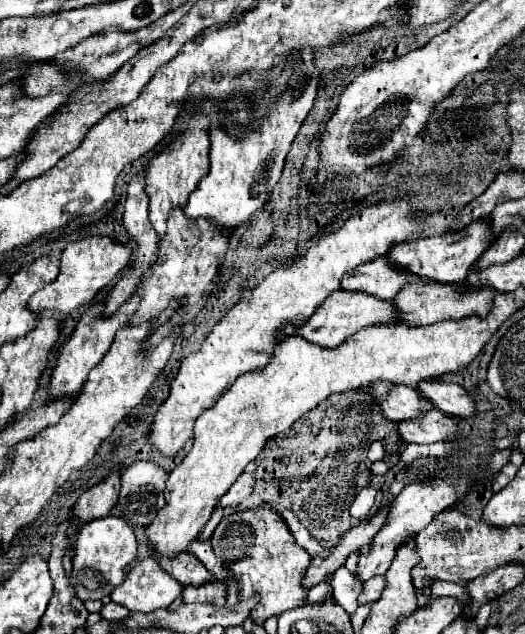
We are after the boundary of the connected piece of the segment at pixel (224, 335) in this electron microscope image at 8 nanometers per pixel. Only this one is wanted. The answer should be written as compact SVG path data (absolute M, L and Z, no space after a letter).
M406 202L364 208L360 214L348 218L338 232L324 236L294 264L282 266L266 276L250 296L242 298L222 316L204 340L202 348L180 364L180 370L170 384L170 396L152 416L148 436L150 444L162 456L174 456L180 452L184 444L194 438L194 422L198 414L214 406L222 392L228 390L240 374L262 370L262 366L272 360L274 350L280 344L278 328L282 324L290 320L290 324L302 326L302 322L316 312L324 298L340 288L340 280L346 272L352 272L356 266L386 254L390 244L404 242L406 238L420 234L420 226L412 222L412 214L414 210Z

